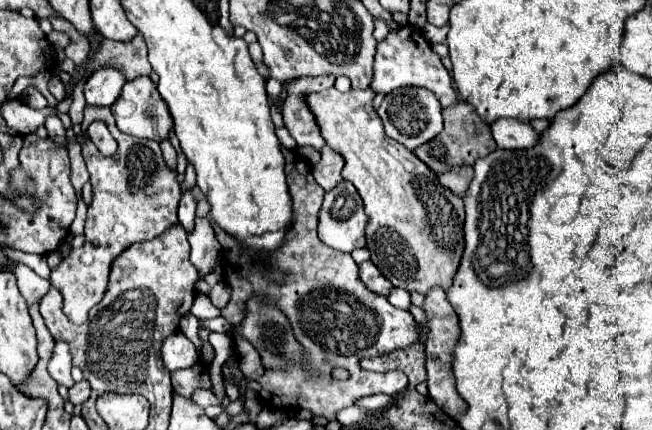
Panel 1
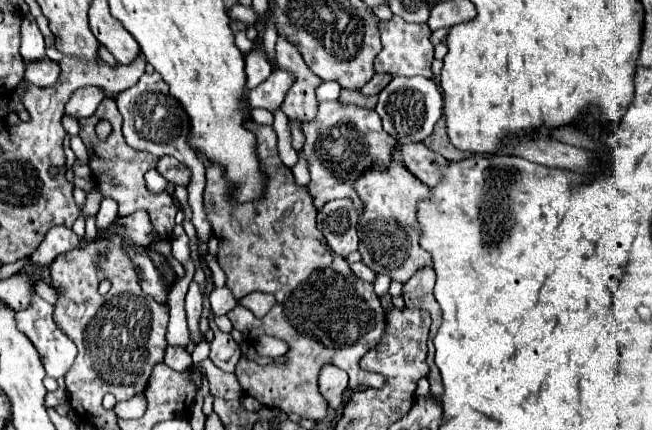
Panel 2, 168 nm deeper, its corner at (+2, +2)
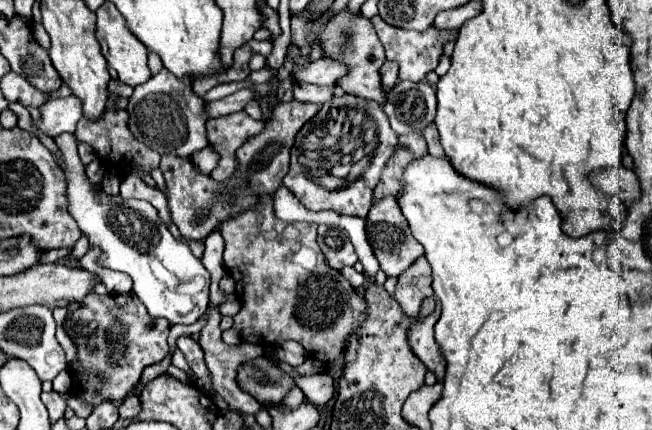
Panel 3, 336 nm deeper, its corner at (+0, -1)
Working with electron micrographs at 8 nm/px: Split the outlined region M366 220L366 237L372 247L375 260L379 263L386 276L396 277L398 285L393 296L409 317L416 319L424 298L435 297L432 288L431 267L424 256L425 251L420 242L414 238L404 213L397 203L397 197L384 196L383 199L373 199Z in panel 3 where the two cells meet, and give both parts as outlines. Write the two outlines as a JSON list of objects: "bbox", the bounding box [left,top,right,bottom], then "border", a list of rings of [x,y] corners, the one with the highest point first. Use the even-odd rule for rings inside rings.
[{"bbox":[365,195,425,278],"border":[[[389,195],[384,196],[383,199],[373,199],[365,220],[368,243],[372,247],[375,260],[386,276],[398,278],[407,268],[410,268],[412,263],[424,256],[425,251],[412,235],[408,222],[404,219],[404,213],[397,203],[397,197]]]},{"bbox":[393,256,435,319],"border":[[[421,256],[397,279],[393,297],[409,317],[416,319],[424,298],[435,297],[430,263],[425,256]]]}]

